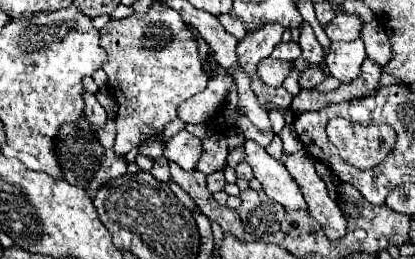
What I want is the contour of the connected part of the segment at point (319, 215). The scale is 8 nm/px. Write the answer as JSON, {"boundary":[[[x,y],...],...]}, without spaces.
{"boundary":[[[301,149],[285,161],[285,167],[297,181],[303,199],[309,207],[309,213],[323,225],[325,235],[329,239],[339,239],[341,235],[345,235],[345,217],[339,211],[337,203],[329,197],[325,181],[315,173],[313,157]]]}

